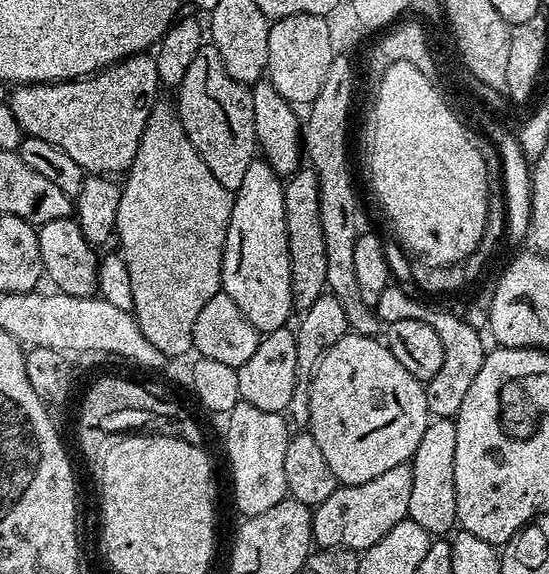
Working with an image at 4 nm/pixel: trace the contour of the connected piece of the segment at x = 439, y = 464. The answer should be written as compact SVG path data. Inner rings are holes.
M434 419L426 426L424 435L412 458L412 495L408 498L409 520L420 523L431 535L446 535L455 528L456 515L456 427L453 420Z

